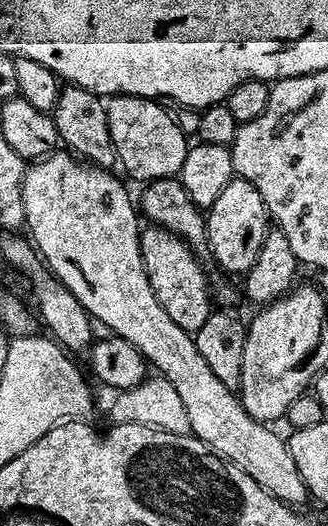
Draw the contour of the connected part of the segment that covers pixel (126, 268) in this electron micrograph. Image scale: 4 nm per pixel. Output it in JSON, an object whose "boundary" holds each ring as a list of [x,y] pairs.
{"boundary":[[[54,151],[48,157],[34,161],[25,170],[23,187],[23,207],[25,208],[24,228],[29,229],[36,250],[41,260],[49,266],[63,284],[83,303],[94,322],[106,325],[108,332],[114,337],[127,339],[153,365],[160,376],[166,377],[179,391],[183,399],[183,407],[187,407],[187,419],[192,436],[198,437],[208,445],[218,457],[224,457],[230,465],[239,467],[259,483],[271,495],[294,507],[304,506],[307,501],[307,490],[299,475],[299,467],[295,467],[295,459],[291,459],[288,440],[276,433],[276,428],[270,427],[264,421],[257,421],[241,406],[240,396],[234,390],[219,383],[215,371],[207,367],[207,359],[199,355],[196,340],[159,307],[159,299],[151,291],[151,283],[147,279],[147,271],[143,267],[141,254],[142,226],[137,225],[139,209],[129,198],[125,185],[116,177],[116,172],[100,169],[90,165],[80,157],[68,151]]]}

